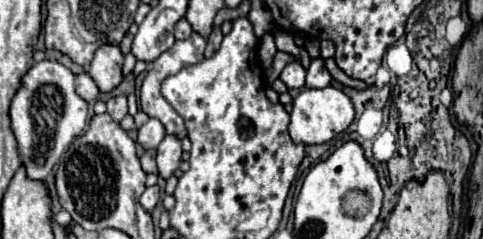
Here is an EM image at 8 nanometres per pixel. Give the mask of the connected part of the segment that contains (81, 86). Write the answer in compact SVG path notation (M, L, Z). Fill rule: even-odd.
M87 72L75 76L75 90L87 102L93 102L97 98L97 94L99 94L99 86L95 84L95 80Z

